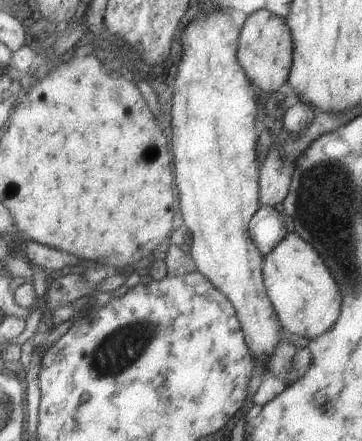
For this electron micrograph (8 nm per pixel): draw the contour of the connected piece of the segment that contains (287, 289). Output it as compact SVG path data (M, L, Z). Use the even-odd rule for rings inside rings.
M290 232L262 258L265 293L285 334L310 340L325 333L337 321L341 293L321 256L295 232Z

